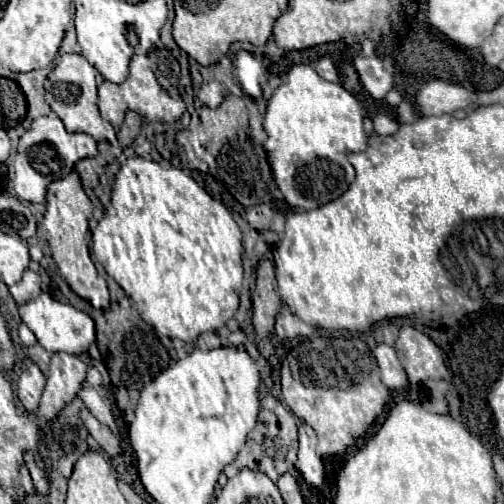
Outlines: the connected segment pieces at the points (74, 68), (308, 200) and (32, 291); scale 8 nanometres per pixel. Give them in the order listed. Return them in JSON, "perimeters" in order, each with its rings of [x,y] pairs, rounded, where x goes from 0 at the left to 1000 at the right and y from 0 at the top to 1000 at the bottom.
{"perimeters":[[[[119,107],[111,135],[95,147],[99,167],[91,179],[91,202],[119,230],[135,262],[167,262],[198,282],[198,278],[218,278],[226,258],[210,238],[202,238],[190,210],[194,155],[198,155],[194,139],[163,107]]],[[[603,127],[575,135],[571,159],[544,179],[528,210],[524,258],[532,262],[532,278],[524,282],[524,294],[532,306],[532,321],[540,329],[544,357],[579,413],[619,417],[639,405],[651,405],[655,397],[667,397],[675,385],[690,377],[690,369],[706,353],[706,341],[690,321],[690,302],[726,298],[730,290],[730,270],[718,254],[722,230],[726,222],[714,210],[714,202],[690,179],[683,179],[679,167],[639,159],[615,131]]],[[[52,536],[44,556],[20,567],[24,591],[71,591],[79,583],[79,548],[63,536]]]]}

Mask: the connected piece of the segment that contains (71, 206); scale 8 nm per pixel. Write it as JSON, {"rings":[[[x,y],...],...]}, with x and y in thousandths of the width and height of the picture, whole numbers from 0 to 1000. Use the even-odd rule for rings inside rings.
{"rings":[[[139,341],[139,349],[111,357],[99,365],[91,385],[91,425],[83,437],[83,448],[91,456],[91,474],[103,496],[103,512],[115,528],[119,548],[135,560],[135,567],[167,595],[190,613],[210,615],[218,607],[214,571],[202,548],[194,548],[190,528],[179,512],[175,433],[183,425],[183,401],[163,377],[159,353],[151,341]]]}

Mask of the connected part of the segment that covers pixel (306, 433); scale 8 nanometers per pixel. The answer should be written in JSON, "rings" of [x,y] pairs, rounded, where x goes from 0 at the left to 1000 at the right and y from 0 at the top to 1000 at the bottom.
{"rings":[[[599,841],[591,849],[591,873],[595,889],[587,929],[615,964],[635,964],[643,952],[643,921],[639,909],[627,901],[627,857],[611,841]]]}

